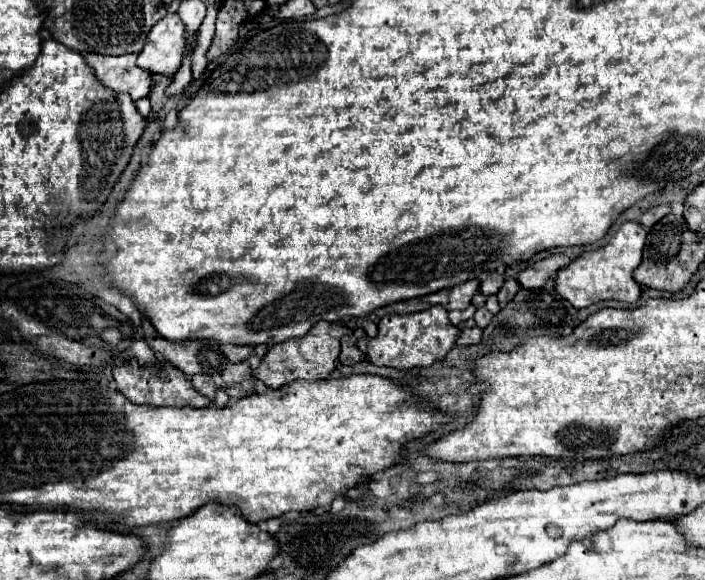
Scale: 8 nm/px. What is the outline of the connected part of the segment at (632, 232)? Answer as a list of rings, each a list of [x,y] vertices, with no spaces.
[[[623,222],[607,246],[585,252],[567,268],[561,268],[557,274],[555,290],[559,290],[559,294],[575,308],[587,308],[597,300],[621,300],[635,304],[641,296],[641,286],[633,280],[633,270],[641,262],[645,238],[647,232],[639,222]]]

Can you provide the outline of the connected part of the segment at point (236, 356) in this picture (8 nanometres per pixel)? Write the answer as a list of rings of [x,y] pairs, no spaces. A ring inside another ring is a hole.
[[[223,344],[221,346],[223,354],[231,360],[231,362],[243,362],[249,356],[257,354],[257,346],[235,346],[235,344]]]

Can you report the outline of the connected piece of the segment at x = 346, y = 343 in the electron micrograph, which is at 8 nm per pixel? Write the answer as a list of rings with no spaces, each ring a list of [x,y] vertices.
[[[343,336],[341,338],[341,354],[339,354],[339,360],[343,364],[355,364],[355,362],[365,360],[365,354],[355,346],[355,342],[357,342],[355,336]]]

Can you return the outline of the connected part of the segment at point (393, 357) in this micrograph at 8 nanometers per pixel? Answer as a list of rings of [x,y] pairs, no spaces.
[[[431,306],[423,312],[413,314],[387,314],[378,324],[378,334],[365,342],[361,348],[369,360],[377,366],[391,368],[415,368],[415,366],[431,366],[435,360],[443,358],[459,338],[459,328],[453,326],[447,318],[447,310],[443,306]]]

